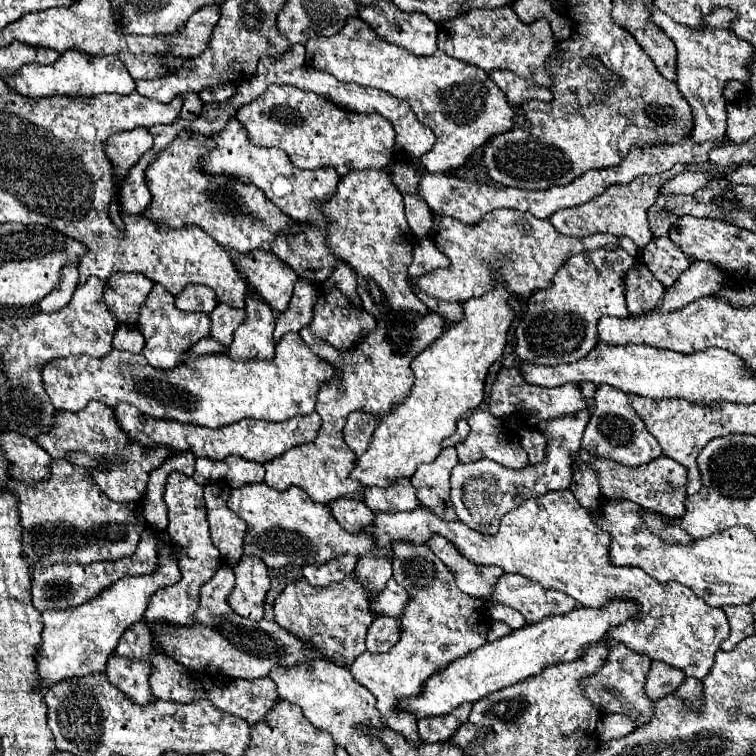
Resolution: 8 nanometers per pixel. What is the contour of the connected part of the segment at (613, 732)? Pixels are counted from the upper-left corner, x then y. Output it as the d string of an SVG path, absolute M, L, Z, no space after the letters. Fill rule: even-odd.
M610 713L610 715L604 715L600 721L598 721L598 735L600 739L620 739L620 737L626 737L628 733L632 733L636 729L636 725L632 723L630 717L622 715L622 713Z

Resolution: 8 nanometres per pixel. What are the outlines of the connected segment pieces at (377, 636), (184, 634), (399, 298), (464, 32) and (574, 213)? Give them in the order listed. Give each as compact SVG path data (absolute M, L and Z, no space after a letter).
M376 617L368 629L366 649L370 653L386 653L400 641L400 621L392 617Z
M220 565L216 575L200 589L200 605L192 627L154 627L168 657L182 663L190 671L228 679L258 679L266 677L272 667L294 667L314 659L326 659L320 649L308 641L300 641L276 621L250 621L236 615L226 601L234 583L236 579L232 567Z
M362 169L340 177L336 193L324 201L324 227L298 223L298 233L286 239L278 233L272 251L288 263L298 277L312 283L322 283L336 269L338 261L346 263L356 273L356 291L362 305L376 319L386 309L428 311L406 283L406 269L412 263L412 231L406 223L404 201L384 169Z
M500 7L500 9L472 9L468 13L462 13L458 17L452 17L448 21L442 21L438 31L438 49L442 49L444 53L448 53L454 59L466 61L470 65L476 65L484 71L492 71L492 69L510 69L514 73L520 73L522 77L528 77L532 81L536 81L538 85L550 87L552 77L548 77L546 73L546 59L556 53L556 41L552 37L550 25L544 21L534 21L532 25L524 25L512 7Z
M678 163L664 173L636 177L628 185L610 185L602 195L598 195L582 205L576 205L570 209L558 209L556 213L552 213L548 217L548 221L554 225L554 229L558 233L568 235L568 237L588 237L594 233L612 233L616 237L630 237L642 249L644 245L648 245L648 241L652 241L652 231L648 227L646 211L656 203L656 197L658 197L656 185L660 185L660 181L666 181L668 177L676 177L684 169L686 169L686 165Z

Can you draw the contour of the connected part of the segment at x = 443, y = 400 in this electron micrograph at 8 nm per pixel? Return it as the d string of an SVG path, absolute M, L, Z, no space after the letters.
M496 281L490 293L466 301L464 319L448 327L412 361L414 383L410 395L380 419L366 453L350 473L352 479L360 481L364 487L388 487L400 477L412 477L418 465L438 457L442 441L456 431L456 421L484 401L488 369L502 355L506 331L514 321L514 313L508 307L510 297L504 283Z

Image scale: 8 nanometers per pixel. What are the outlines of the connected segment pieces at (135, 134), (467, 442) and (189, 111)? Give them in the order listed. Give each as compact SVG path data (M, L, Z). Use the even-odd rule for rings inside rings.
M138 127L138 129L114 133L114 135L108 137L108 141L104 143L104 153L110 159L110 163L114 165L112 173L114 173L116 187L126 179L128 169L148 149L152 149L152 135L148 133L146 127Z
M476 409L470 417L468 417L468 425L470 425L470 435L460 443L456 445L458 449L458 459L462 463L470 463L470 461L480 461L480 459L492 459L504 467L510 467L510 469L522 469L528 465L528 455L526 451L522 449L520 445L520 435L512 429L508 429L504 425L502 419L494 417L490 411L484 411L484 409Z
M184 93L184 107L180 111L180 119L196 119L196 115L200 115L202 111L202 101L196 93Z

